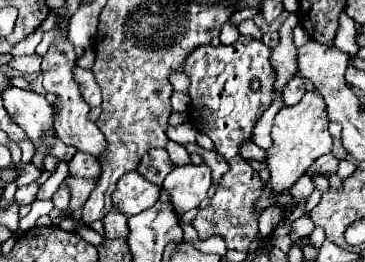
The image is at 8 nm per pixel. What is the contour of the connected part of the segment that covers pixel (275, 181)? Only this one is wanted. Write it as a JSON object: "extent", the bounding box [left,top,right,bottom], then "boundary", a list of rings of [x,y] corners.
{"extent":[256,91,332,209],"boundary":[[[306,91],[302,101],[292,105],[292,107],[282,107],[274,119],[272,127],[272,141],[274,147],[268,149],[268,167],[270,167],[270,183],[264,189],[264,195],[258,199],[256,207],[266,209],[272,205],[270,193],[272,191],[288,191],[290,185],[318,159],[320,155],[326,155],[332,151],[332,137],[328,133],[328,115],[326,115],[326,105],[320,93],[316,91]]]}

